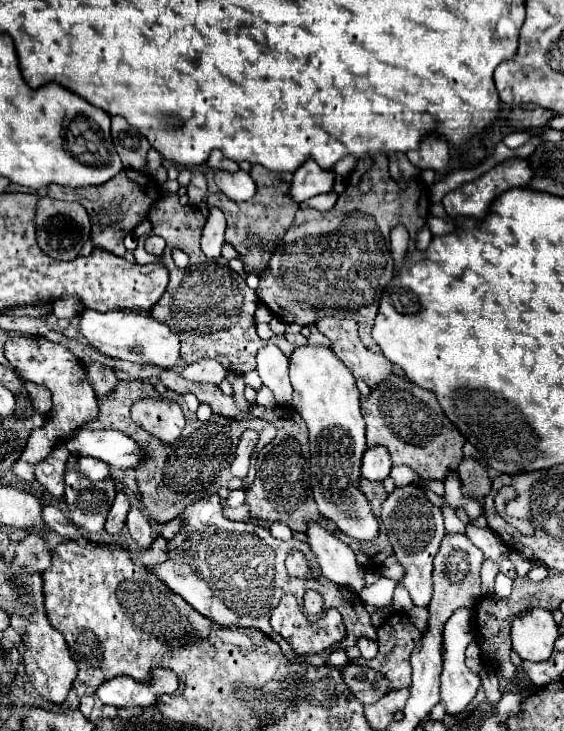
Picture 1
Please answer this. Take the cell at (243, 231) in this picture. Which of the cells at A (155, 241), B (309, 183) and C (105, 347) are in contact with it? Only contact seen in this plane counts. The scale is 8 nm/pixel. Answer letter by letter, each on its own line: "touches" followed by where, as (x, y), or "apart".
A: apart
B: touches (289, 190)
C: apart

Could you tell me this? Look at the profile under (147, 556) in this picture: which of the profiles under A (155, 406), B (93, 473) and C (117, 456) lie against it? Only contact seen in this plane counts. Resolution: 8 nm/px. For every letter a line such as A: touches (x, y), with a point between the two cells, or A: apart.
A: apart
B: apart
C: apart

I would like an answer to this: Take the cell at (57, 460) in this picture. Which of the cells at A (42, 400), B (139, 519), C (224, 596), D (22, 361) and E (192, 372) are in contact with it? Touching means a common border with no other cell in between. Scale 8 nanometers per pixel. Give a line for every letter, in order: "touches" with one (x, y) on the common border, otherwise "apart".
A: apart
B: apart
C: apart
D: touches (44, 458)
E: apart

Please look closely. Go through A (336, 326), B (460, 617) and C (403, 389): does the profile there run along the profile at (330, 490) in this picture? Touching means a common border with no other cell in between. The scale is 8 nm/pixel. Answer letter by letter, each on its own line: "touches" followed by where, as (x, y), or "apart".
A: touches (343, 362)
B: apart
C: touches (364, 422)

